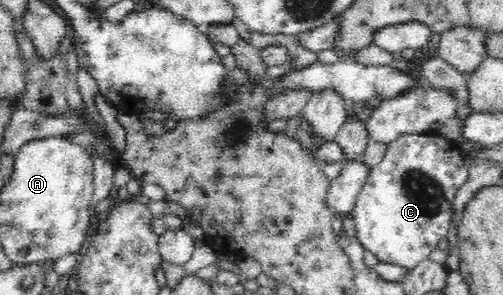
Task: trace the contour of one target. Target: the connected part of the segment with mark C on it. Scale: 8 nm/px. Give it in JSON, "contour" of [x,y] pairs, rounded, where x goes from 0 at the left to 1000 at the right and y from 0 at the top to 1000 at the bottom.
{"contour":[[[861,447],[803,451],[769,495],[763,536],[736,580],[710,675],[702,746],[710,810],[765,888],[821,912],[889,803],[909,647],[932,607],[926,505]]]}

